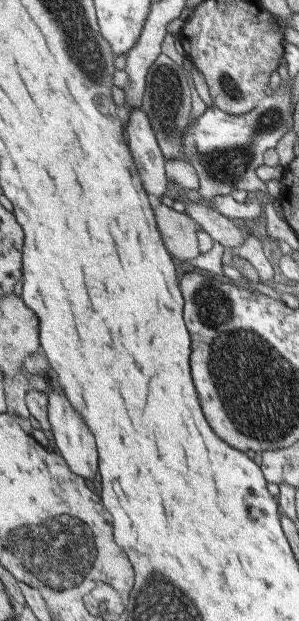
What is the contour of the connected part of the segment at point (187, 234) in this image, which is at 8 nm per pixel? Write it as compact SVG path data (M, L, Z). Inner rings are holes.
M156 201L154 215L161 239L177 261L189 261L199 254L195 235L197 225L186 214L177 213Z

